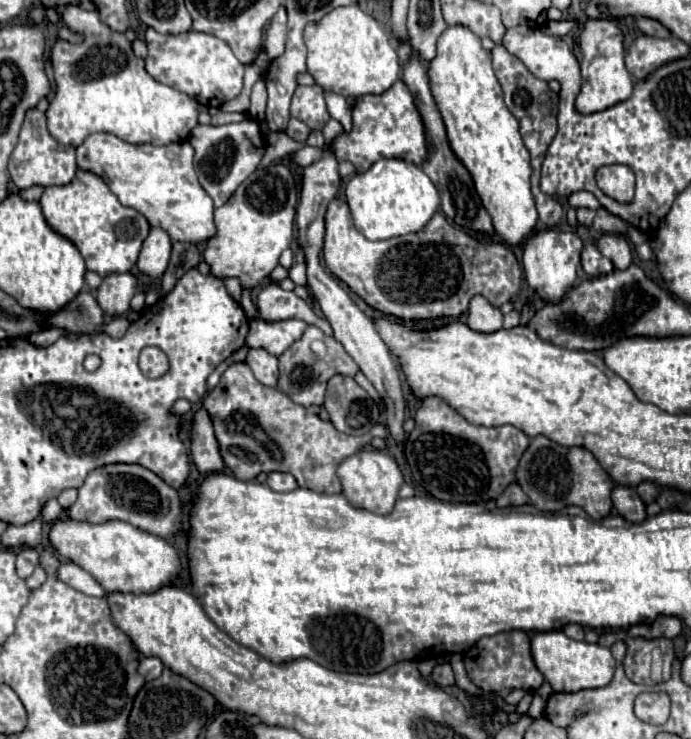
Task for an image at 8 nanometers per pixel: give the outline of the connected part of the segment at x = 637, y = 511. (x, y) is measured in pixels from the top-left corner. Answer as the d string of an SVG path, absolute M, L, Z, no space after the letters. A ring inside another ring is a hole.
M615 485L613 491L611 491L611 499L613 499L615 513L619 513L623 519L627 519L631 523L639 523L639 521L643 521L647 517L645 503L637 495L635 487Z

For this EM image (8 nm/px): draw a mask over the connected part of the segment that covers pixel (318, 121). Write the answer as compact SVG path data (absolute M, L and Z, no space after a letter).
M299 85L291 101L291 115L301 119L311 129L323 129L327 119L331 119L325 105L323 89L319 85Z

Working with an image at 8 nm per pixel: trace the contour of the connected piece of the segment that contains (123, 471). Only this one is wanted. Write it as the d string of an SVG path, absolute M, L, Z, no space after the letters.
M105 465L89 473L85 485L79 489L77 501L67 509L67 517L87 523L107 523L119 519L151 535L173 539L183 529L183 501L179 493L159 479L153 471L141 465Z

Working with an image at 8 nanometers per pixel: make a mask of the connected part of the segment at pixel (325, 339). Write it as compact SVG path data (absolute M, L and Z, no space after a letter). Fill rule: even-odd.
M307 325L307 329L303 331L301 339L297 339L287 351L283 351L279 355L279 385L277 389L283 391L285 395L289 395L295 403L309 407L309 405L323 405L325 401L325 389L327 389L327 381L333 375L347 375L347 377L355 377L355 373L359 371L357 363L347 355L347 351L343 349L343 345L335 339L325 335L317 325ZM313 343L321 343L325 347L323 355L315 355L315 351L311 349Z

